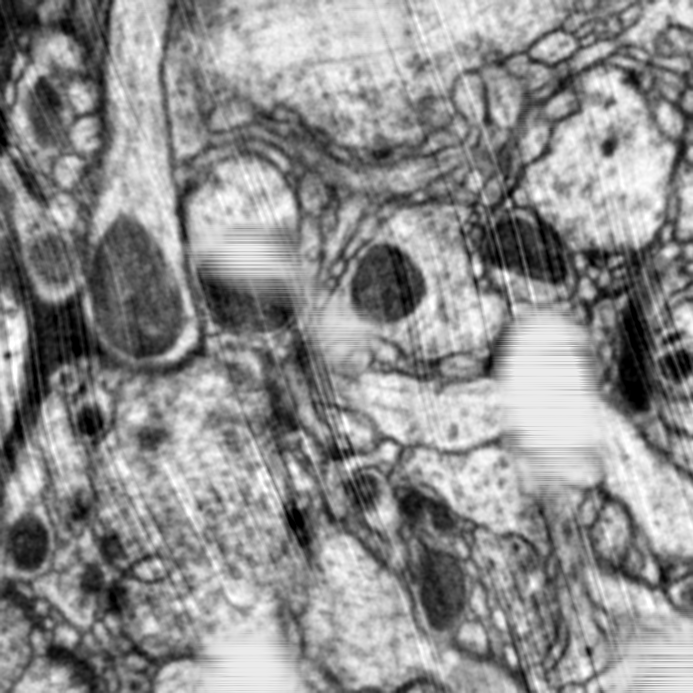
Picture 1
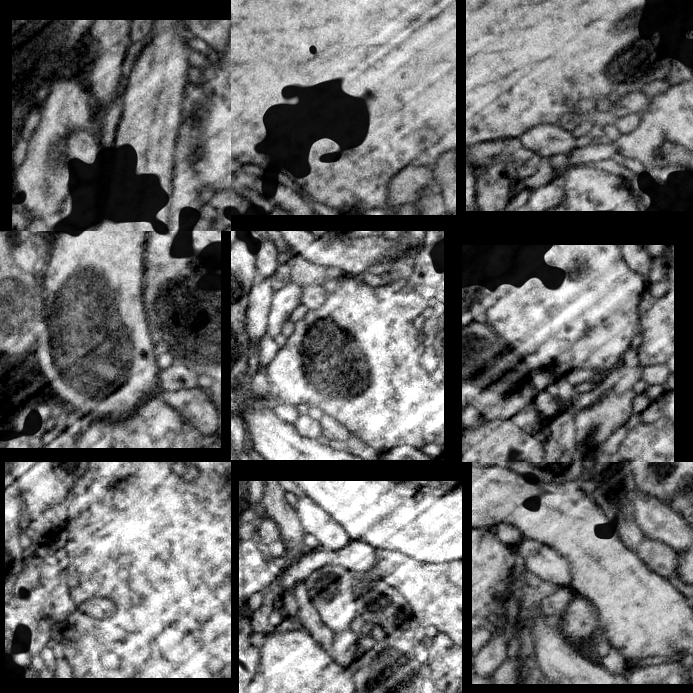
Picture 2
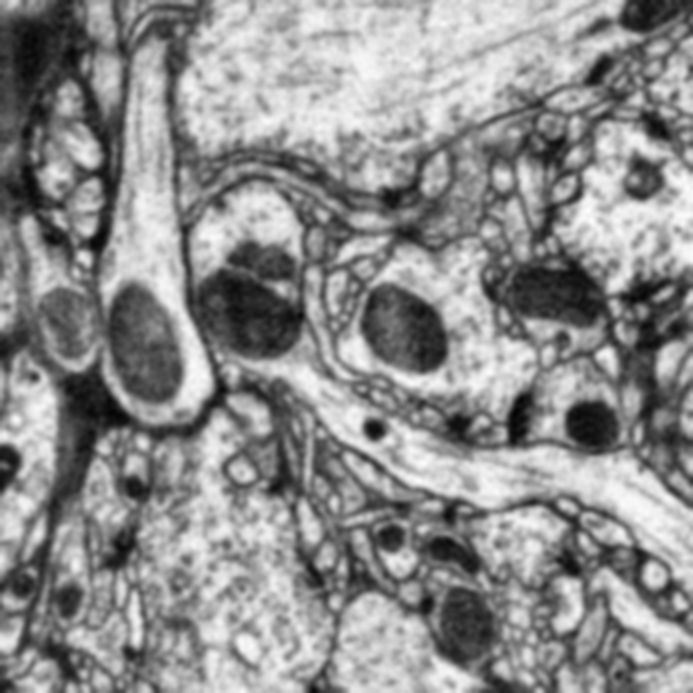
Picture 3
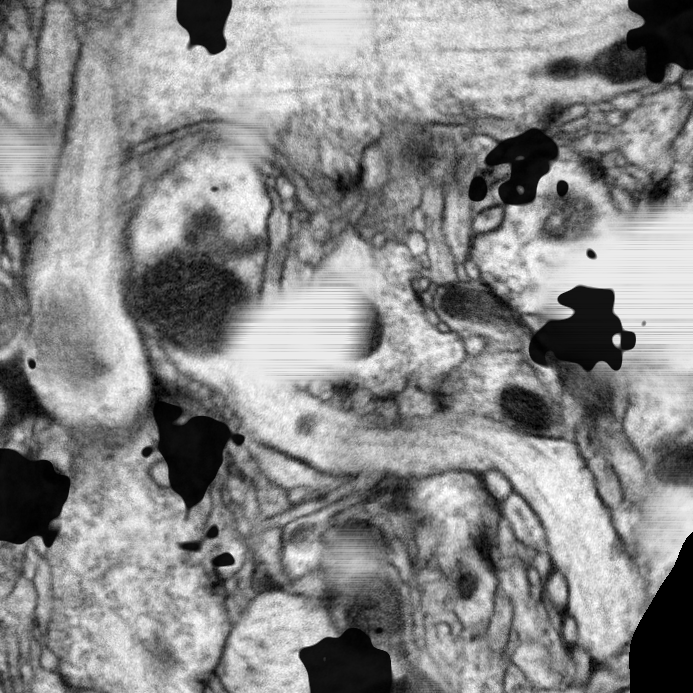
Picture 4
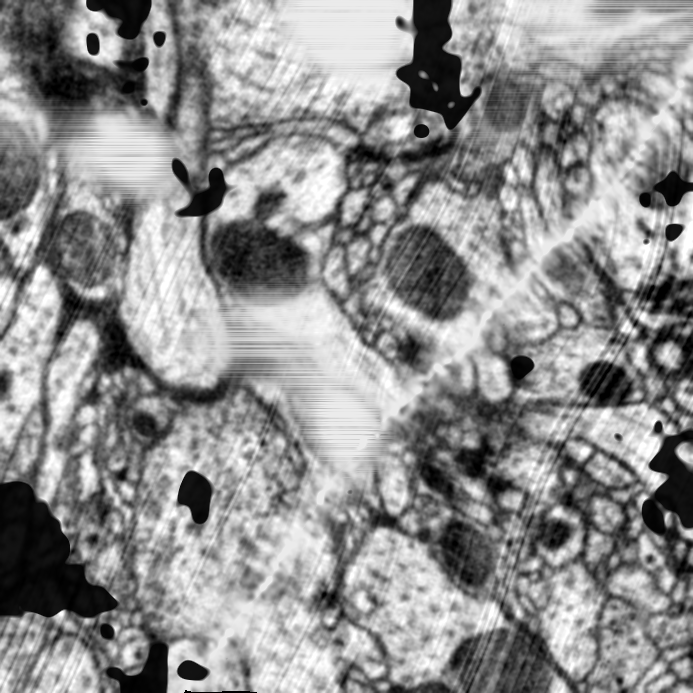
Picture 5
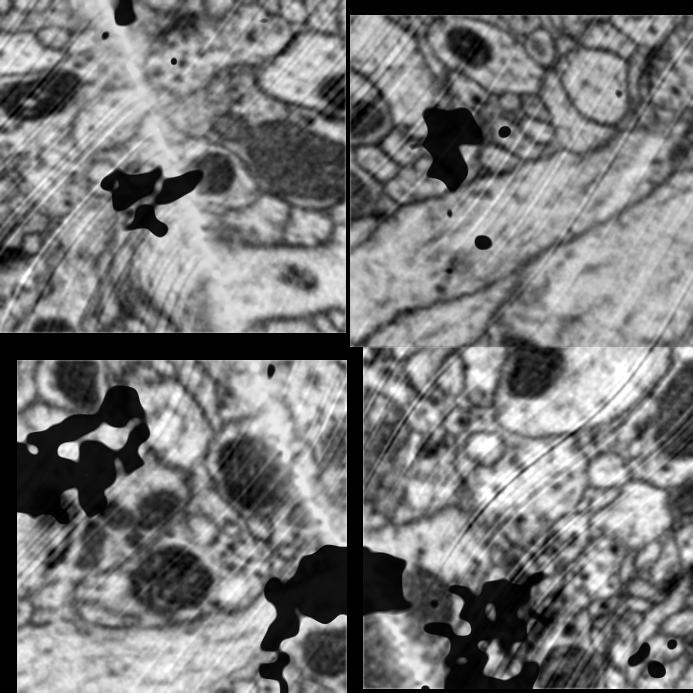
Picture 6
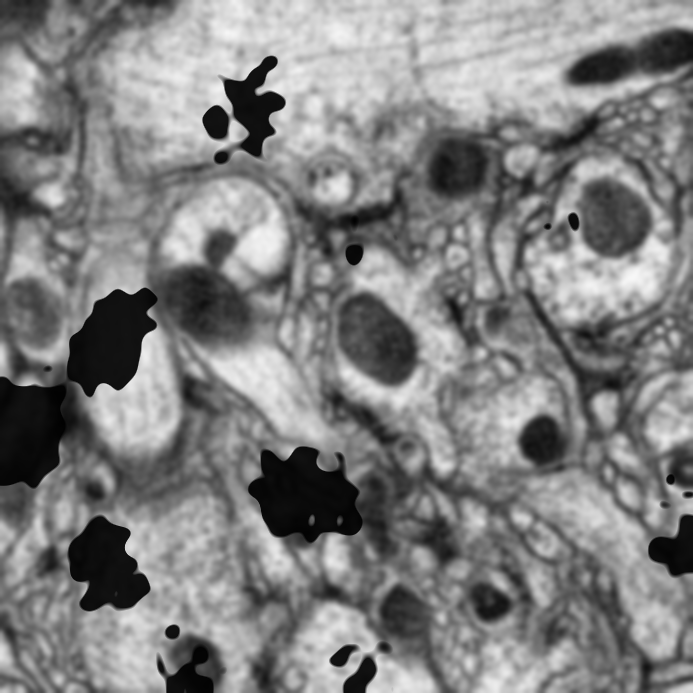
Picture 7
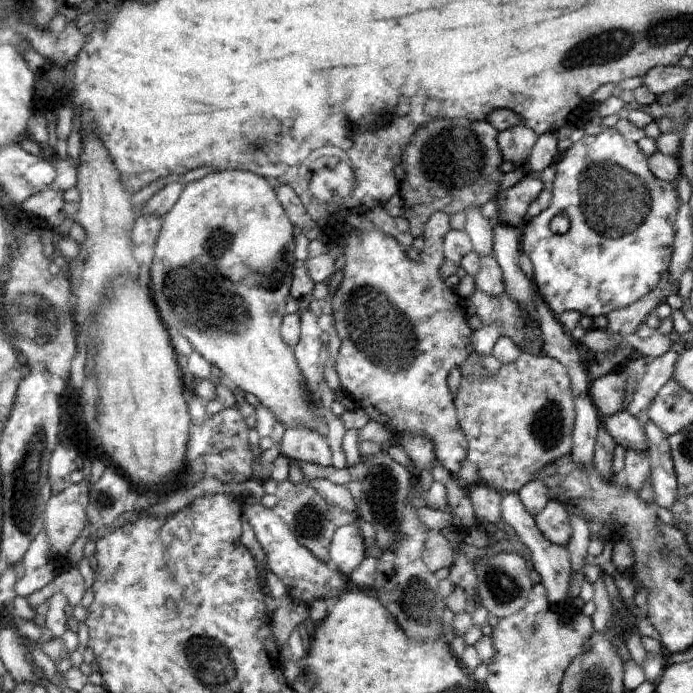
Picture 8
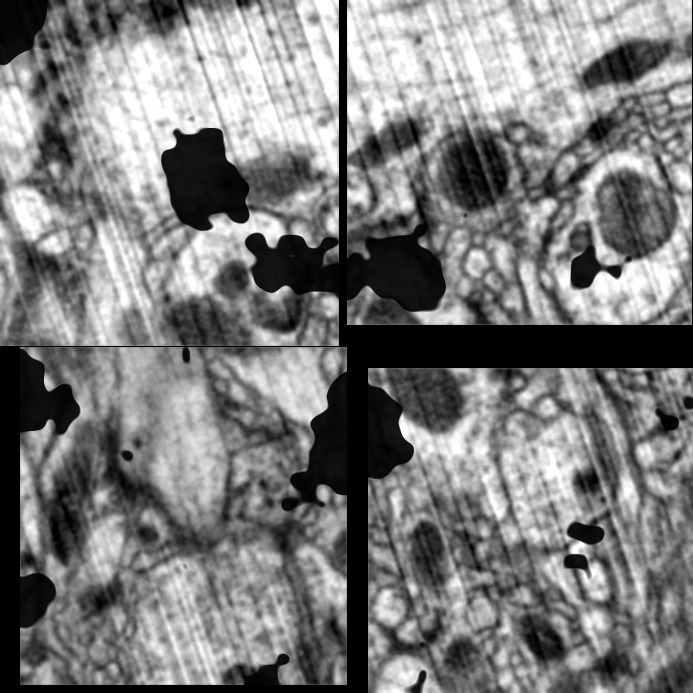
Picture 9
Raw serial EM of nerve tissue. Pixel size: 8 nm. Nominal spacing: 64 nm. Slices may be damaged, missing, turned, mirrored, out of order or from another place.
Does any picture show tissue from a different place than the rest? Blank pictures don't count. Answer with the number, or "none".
6

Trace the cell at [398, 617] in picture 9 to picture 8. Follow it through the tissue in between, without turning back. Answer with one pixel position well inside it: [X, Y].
[347, 548]

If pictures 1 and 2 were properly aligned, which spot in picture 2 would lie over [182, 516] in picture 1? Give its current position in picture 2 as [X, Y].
[137, 562]

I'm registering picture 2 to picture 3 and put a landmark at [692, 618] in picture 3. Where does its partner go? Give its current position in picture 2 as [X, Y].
[611, 664]

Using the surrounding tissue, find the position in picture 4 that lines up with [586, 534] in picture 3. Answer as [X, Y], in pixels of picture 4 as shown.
[509, 524]

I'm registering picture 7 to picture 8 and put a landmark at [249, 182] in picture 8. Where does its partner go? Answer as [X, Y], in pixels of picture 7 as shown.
[250, 185]

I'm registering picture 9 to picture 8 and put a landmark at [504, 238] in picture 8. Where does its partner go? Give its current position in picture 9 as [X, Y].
[525, 255]

